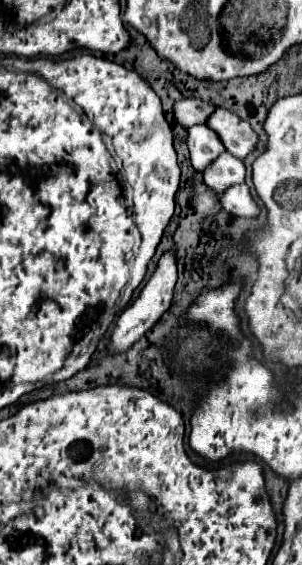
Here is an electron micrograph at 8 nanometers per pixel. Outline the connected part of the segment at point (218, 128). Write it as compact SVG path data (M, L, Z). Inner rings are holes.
M216 109L206 125L220 135L226 151L230 151L234 157L246 159L252 151L256 151L258 135L252 131L250 123L240 119L236 113L228 109Z

